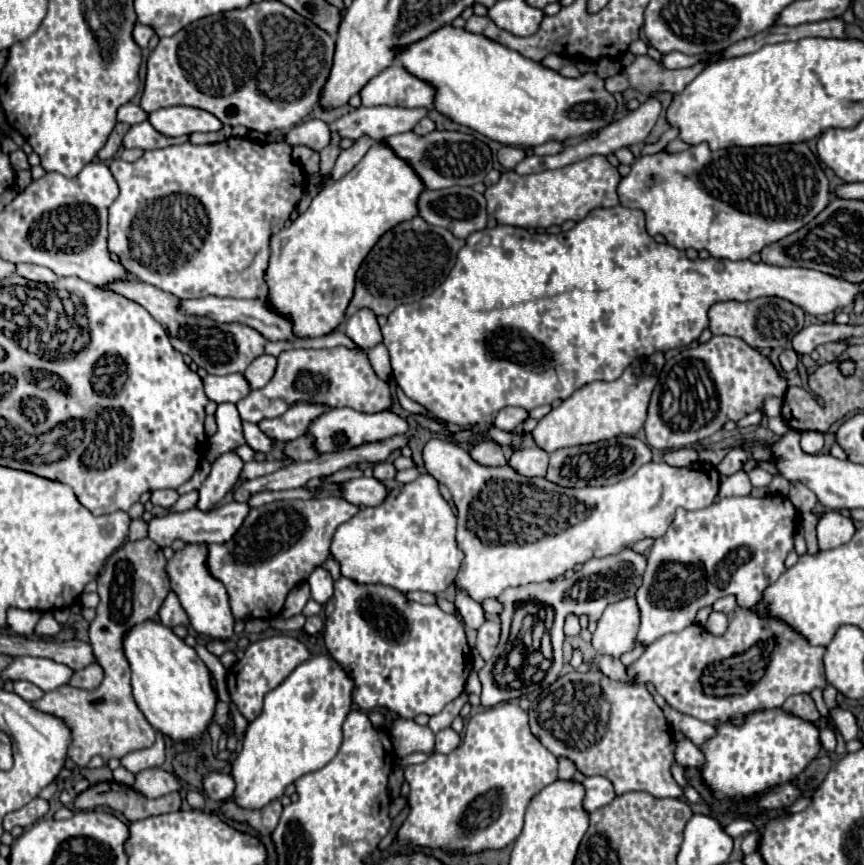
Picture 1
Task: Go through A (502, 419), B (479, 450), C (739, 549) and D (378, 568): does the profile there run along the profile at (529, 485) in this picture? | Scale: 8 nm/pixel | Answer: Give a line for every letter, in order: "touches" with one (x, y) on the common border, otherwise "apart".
A: apart
B: touches (482, 463)
C: touches (685, 509)
D: touches (459, 549)

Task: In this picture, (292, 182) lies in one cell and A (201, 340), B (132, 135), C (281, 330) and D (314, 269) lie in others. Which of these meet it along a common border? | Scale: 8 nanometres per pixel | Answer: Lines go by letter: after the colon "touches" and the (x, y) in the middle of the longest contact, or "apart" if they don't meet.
A: touches (156, 287)
B: touches (162, 147)
C: touches (223, 296)
D: touches (268, 260)

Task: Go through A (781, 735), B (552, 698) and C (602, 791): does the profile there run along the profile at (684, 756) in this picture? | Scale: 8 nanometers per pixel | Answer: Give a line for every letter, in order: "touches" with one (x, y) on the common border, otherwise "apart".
A: touches (704, 756)
B: touches (675, 750)
C: apart

